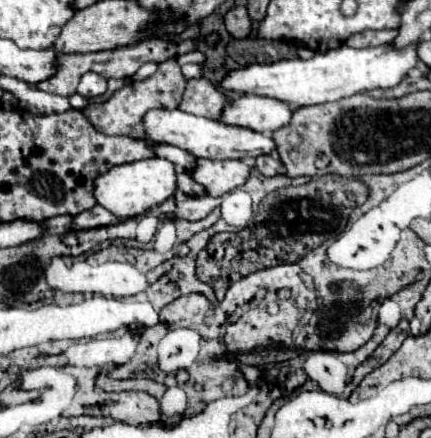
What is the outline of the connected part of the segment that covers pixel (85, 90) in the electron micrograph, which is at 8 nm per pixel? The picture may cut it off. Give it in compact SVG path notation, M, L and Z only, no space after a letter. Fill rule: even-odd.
M86 73L86 75L80 79L76 93L82 95L84 99L104 95L104 93L106 93L106 79L100 77L98 73Z

